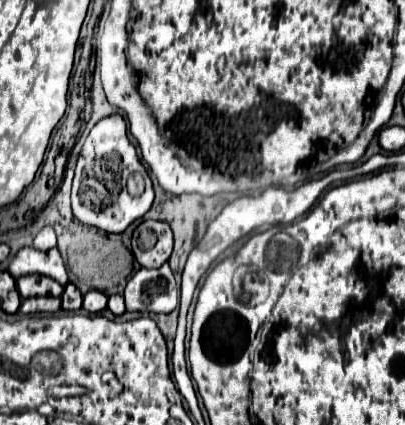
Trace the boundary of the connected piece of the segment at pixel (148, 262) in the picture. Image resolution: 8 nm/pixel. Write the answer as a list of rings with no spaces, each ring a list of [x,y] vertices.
[[[147,220],[147,222],[143,222],[143,226],[151,228],[151,232],[157,236],[157,242],[149,250],[135,250],[137,260],[145,268],[159,268],[161,264],[165,264],[169,260],[171,250],[173,250],[171,228],[169,228],[169,224],[155,222],[155,220]]]

